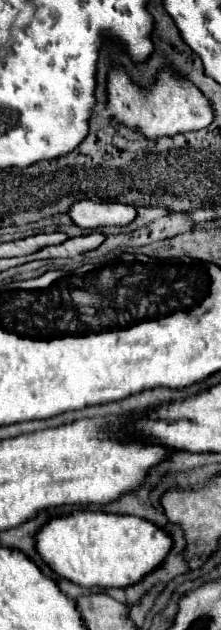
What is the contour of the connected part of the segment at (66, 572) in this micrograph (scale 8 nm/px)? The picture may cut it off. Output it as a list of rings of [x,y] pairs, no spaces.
[[[88,510],[50,520],[36,542],[40,556],[56,574],[86,588],[128,588],[160,568],[174,544],[162,528],[138,516]]]

